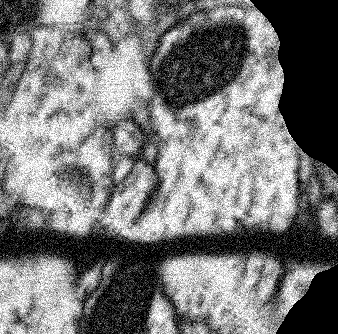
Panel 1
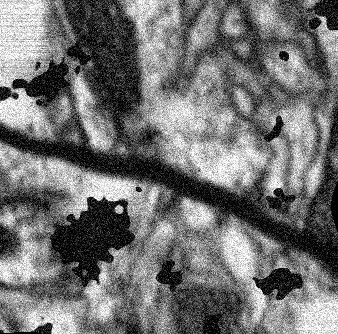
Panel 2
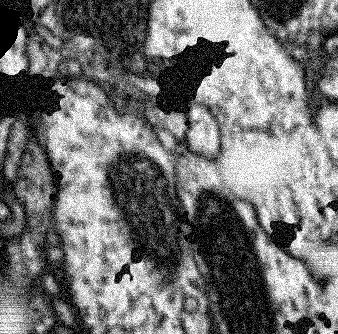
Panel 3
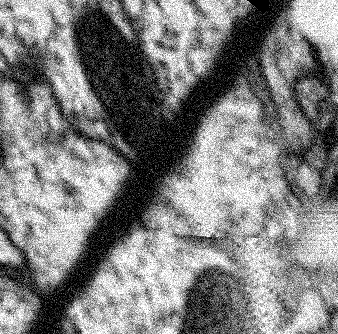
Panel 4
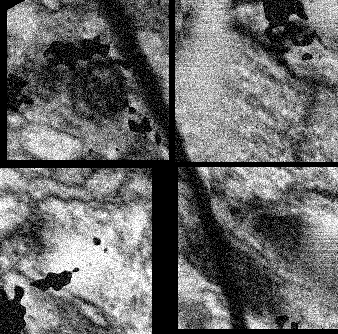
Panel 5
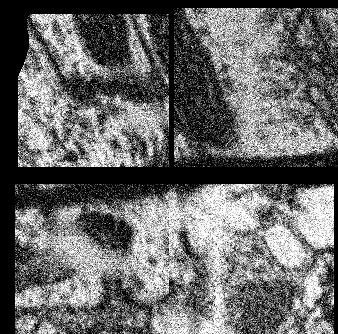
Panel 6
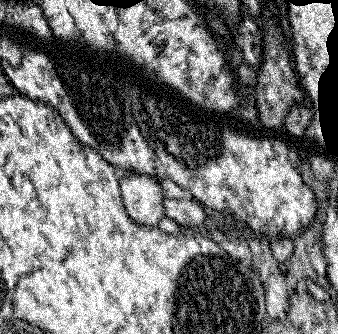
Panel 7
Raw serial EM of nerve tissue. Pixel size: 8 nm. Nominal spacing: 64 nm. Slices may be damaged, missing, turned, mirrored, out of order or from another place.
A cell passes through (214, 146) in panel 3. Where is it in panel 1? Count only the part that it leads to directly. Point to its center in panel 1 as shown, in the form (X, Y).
(127, 199)

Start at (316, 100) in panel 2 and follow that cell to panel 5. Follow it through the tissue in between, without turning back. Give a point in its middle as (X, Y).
(35, 311)

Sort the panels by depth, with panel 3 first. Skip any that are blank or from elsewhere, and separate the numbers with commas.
3, 7, 4, 1, 5, 6, 2

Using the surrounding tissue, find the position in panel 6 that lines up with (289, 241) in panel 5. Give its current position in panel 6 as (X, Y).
(126, 64)

